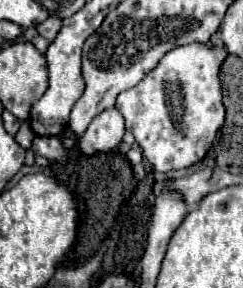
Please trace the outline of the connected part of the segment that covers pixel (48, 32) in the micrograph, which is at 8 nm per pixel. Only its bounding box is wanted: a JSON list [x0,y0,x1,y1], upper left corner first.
[37,16,61,40]

